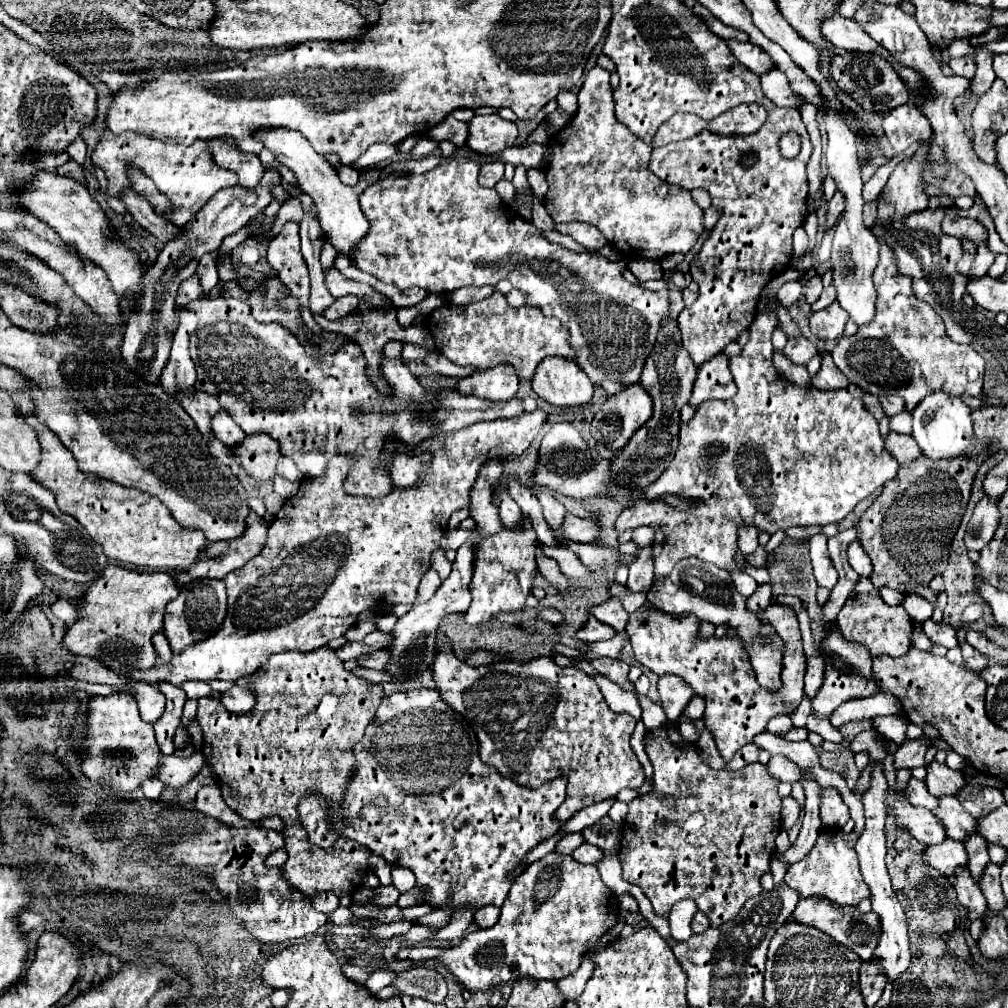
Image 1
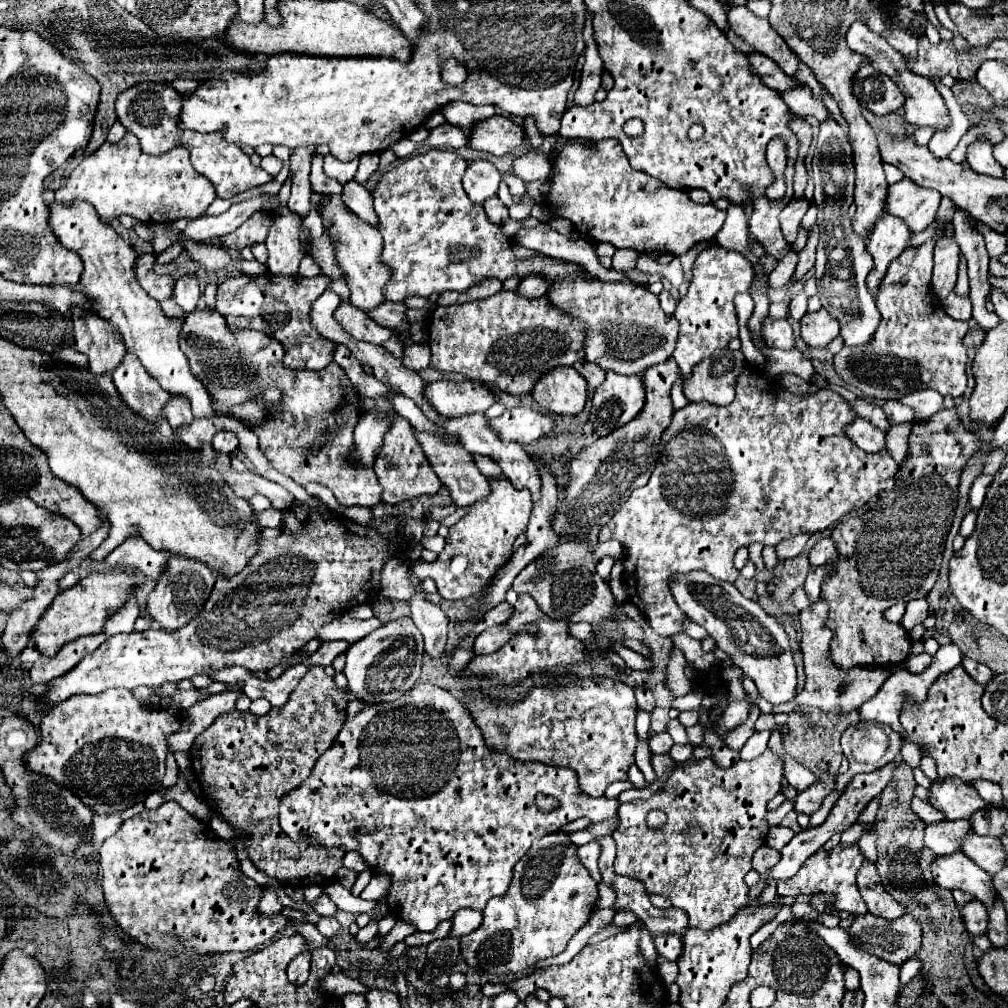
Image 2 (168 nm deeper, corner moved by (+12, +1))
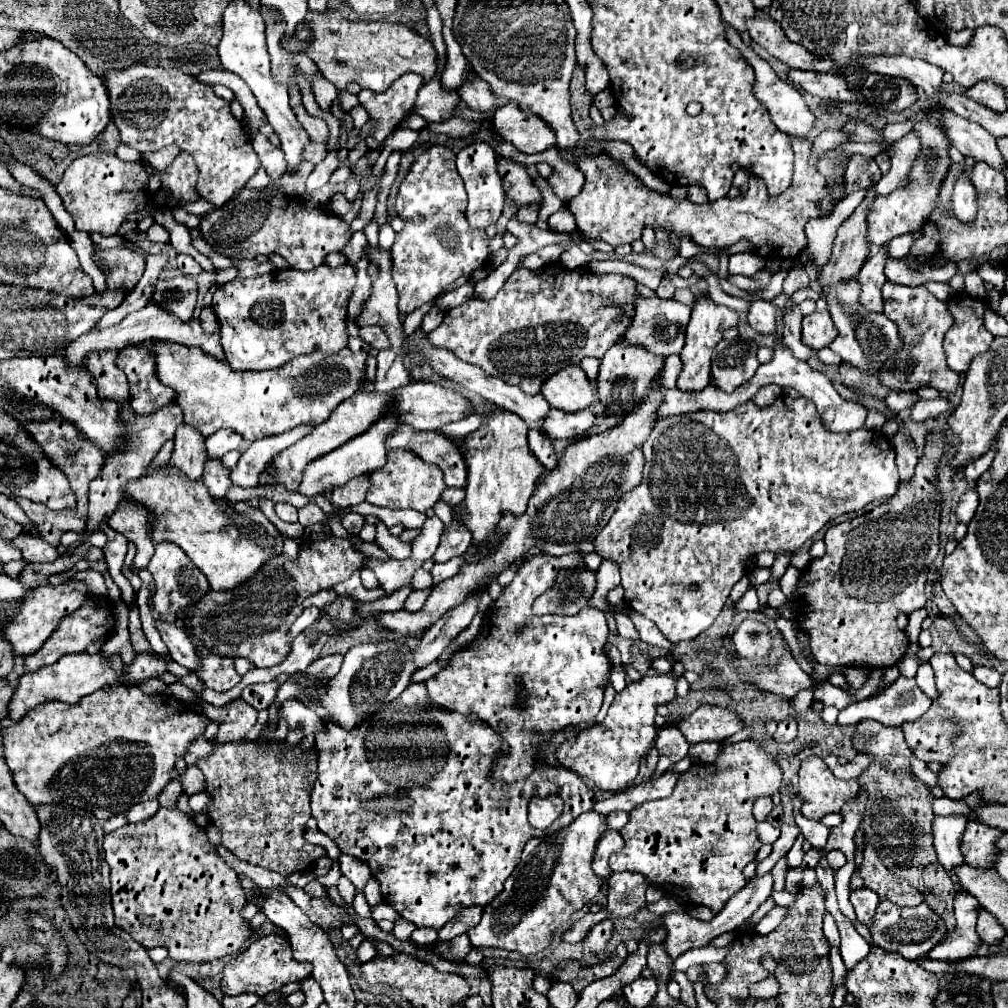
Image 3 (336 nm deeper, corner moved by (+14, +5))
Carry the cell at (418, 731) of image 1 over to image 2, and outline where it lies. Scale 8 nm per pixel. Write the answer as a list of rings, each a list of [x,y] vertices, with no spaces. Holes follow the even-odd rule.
[[[418,683],[414,685],[408,693],[404,693],[402,699],[396,699],[392,703],[378,703],[378,705],[364,705],[362,701],[348,701],[346,707],[346,721],[342,731],[338,733],[334,745],[330,749],[326,749],[318,763],[314,765],[312,775],[304,781],[302,787],[290,791],[288,795],[284,795],[282,805],[280,805],[280,827],[284,829],[284,833],[288,833],[288,837],[292,837],[294,841],[308,841],[308,843],[320,843],[324,847],[340,847],[344,851],[356,851],[360,853],[360,857],[368,863],[372,873],[382,873],[388,875],[392,885],[388,889],[386,895],[386,903],[390,913],[396,919],[402,919],[410,925],[414,925],[418,931],[434,931],[438,927],[438,923],[452,919],[452,915],[458,909],[476,909],[482,911],[488,903],[488,899],[496,897],[496,895],[504,895],[508,891],[508,885],[512,881],[512,873],[514,873],[514,865],[524,857],[524,853],[530,849],[532,841],[550,833],[560,831],[566,823],[580,819],[580,817],[588,817],[592,823],[610,819],[616,815],[618,811],[618,799],[608,799],[608,797],[588,797],[580,793],[580,783],[578,777],[572,769],[564,769],[564,767],[548,767],[544,763],[522,763],[512,759],[506,753],[498,753],[496,749],[488,747],[484,743],[482,731],[480,727],[474,723],[472,713],[468,713],[468,707],[456,699],[454,695],[450,695],[448,691],[430,685],[430,683]],[[538,793],[544,795],[552,795],[560,801],[558,809],[554,809],[552,813],[540,813],[534,805],[534,797]]]

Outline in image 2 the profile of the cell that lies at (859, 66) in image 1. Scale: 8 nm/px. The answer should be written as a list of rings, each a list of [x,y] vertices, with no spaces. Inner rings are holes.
[[[862,65],[854,77],[854,93],[862,107],[870,109],[874,115],[888,115],[904,107],[904,95],[896,83],[874,69],[872,65]]]

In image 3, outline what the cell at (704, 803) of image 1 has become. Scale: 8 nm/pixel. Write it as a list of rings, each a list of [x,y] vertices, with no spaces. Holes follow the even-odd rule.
[[[750,739],[732,745],[722,745],[714,763],[692,763],[692,767],[680,773],[678,783],[668,799],[648,801],[628,811],[630,821],[620,831],[624,847],[610,857],[612,871],[636,871],[642,873],[652,885],[662,889],[664,895],[674,895],[682,905],[704,905],[714,915],[722,911],[722,905],[748,881],[742,869],[754,861],[756,851],[762,847],[756,835],[756,819],[752,805],[756,799],[774,795],[782,785],[782,769],[774,755],[764,751],[764,745]]]

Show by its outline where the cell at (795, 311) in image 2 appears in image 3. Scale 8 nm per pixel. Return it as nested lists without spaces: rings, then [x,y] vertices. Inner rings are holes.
[[[794,307],[790,313],[784,313],[782,341],[794,353],[794,357],[806,361],[814,351],[802,343],[802,339],[800,339],[800,323],[802,323],[802,313],[800,313],[798,307]]]

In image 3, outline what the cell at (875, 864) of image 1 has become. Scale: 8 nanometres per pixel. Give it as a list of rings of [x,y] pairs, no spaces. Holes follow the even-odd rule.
[[[732,943],[724,948],[717,948],[709,945],[704,948],[693,949],[685,954],[681,955],[674,961],[674,965],[670,971],[670,977],[668,978],[668,983],[673,980],[672,975],[674,971],[684,971],[686,972],[689,967],[694,965],[701,965],[707,963],[722,963],[727,956]]]

